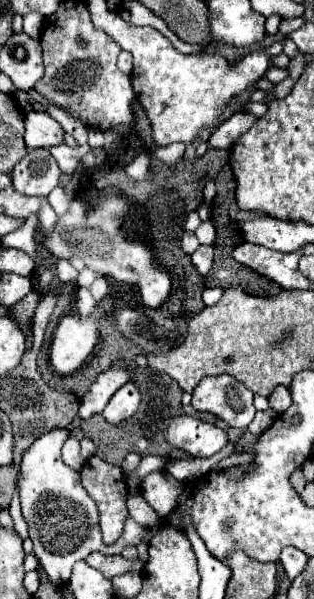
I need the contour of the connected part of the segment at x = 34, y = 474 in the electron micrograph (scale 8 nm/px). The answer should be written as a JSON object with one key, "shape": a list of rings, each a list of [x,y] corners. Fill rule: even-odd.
{"shape":[[[55,427],[49,433],[41,435],[25,453],[23,453],[23,461],[19,465],[19,475],[17,475],[17,491],[19,491],[19,499],[21,499],[21,511],[23,517],[27,521],[29,527],[29,537],[33,541],[33,553],[37,555],[37,559],[41,561],[43,569],[47,571],[47,575],[51,577],[53,583],[63,583],[69,579],[71,569],[75,565],[75,561],[85,559],[89,553],[101,552],[104,555],[121,554],[122,550],[129,545],[141,545],[141,543],[149,543],[159,529],[155,529],[155,533],[151,529],[143,529],[139,527],[133,519],[127,521],[127,531],[123,531],[121,537],[111,545],[103,543],[101,539],[101,531],[99,531],[99,517],[97,517],[97,507],[95,501],[89,497],[89,493],[83,489],[81,485],[81,477],[77,471],[73,471],[69,465],[65,465],[65,461],[61,459],[61,447],[63,443],[71,437],[71,431],[67,427]]]}

